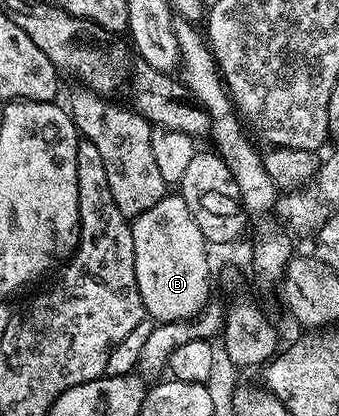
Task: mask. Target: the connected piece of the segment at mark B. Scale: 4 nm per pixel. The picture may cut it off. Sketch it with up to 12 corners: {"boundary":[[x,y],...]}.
{"boundary":[[180,195],[132,218],[135,283],[154,322],[209,297],[209,252]]}

